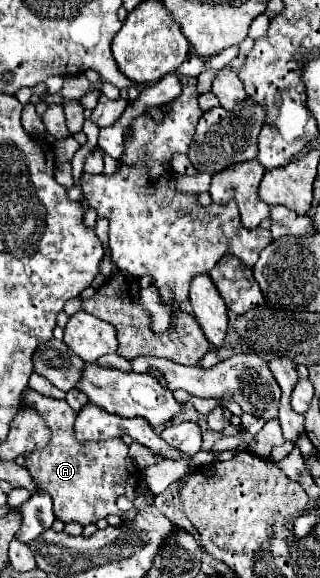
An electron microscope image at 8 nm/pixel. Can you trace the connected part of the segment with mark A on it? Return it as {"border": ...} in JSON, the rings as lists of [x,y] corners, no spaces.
{"border":[[[27,390],[27,404],[35,406],[35,410],[43,416],[43,420],[51,428],[49,444],[43,450],[27,454],[25,458],[27,458],[27,470],[37,488],[49,492],[53,498],[53,514],[65,524],[79,522],[81,526],[95,524],[97,520],[107,518],[109,514],[133,520],[137,514],[135,508],[125,514],[121,514],[121,510],[117,508],[119,496],[127,496],[129,500],[133,500],[133,492],[139,482],[139,470],[131,462],[123,440],[113,438],[105,442],[79,444],[73,432],[73,422],[77,414],[69,408],[65,400],[47,398],[43,394]]]}

